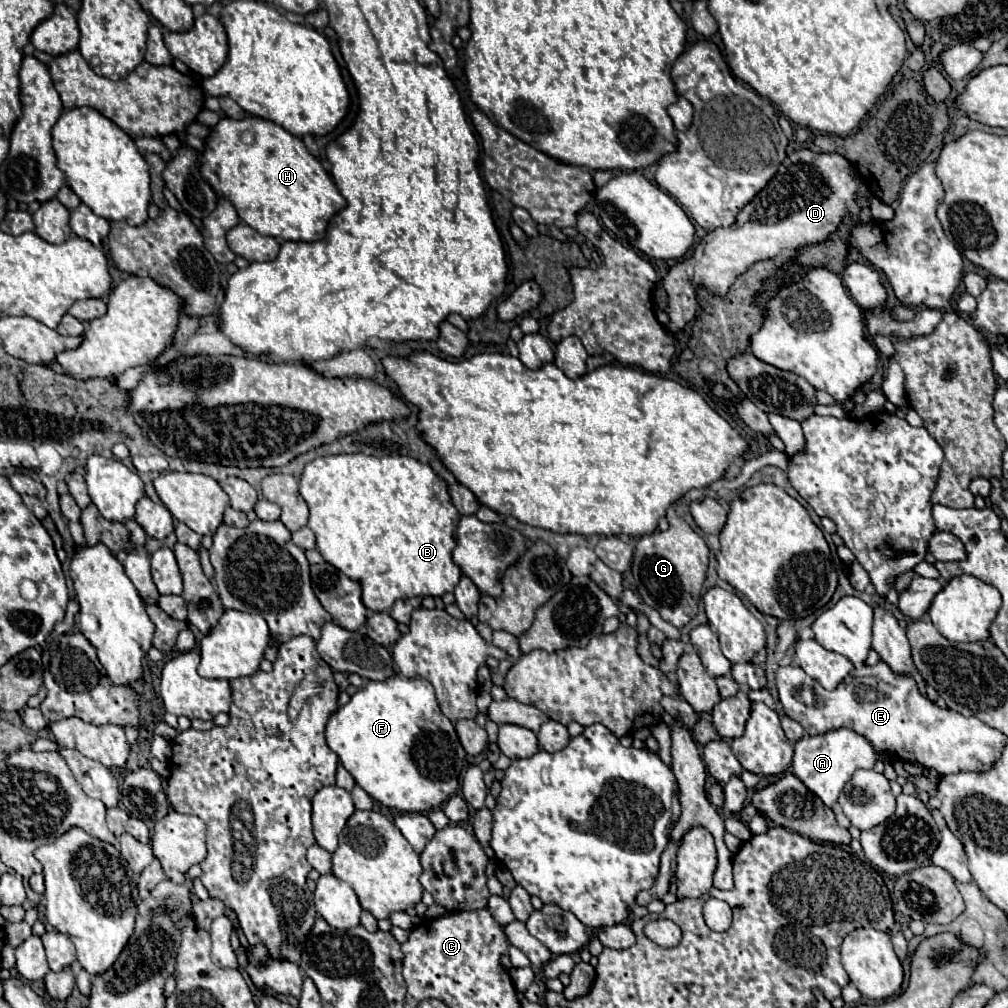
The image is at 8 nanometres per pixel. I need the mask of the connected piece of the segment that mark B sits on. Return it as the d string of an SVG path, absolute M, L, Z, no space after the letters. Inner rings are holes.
M338 454L324 456L324 458L316 458L314 462L306 464L302 476L300 476L300 494L306 500L308 508L310 508L310 522L308 526L314 530L316 534L316 548L320 550L320 554L324 556L326 562L330 562L334 568L338 568L340 572L344 572L350 580L356 580L362 586L362 602L368 610L372 612L384 612L388 610L396 600L400 598L412 598L412 596L444 596L446 592L452 592L454 586L458 584L462 572L460 568L452 562L452 552L454 552L454 526L458 526L460 514L458 510L452 506L448 490L446 490L446 482L440 480L432 468L420 464L414 458L408 456L366 456L366 454Z

